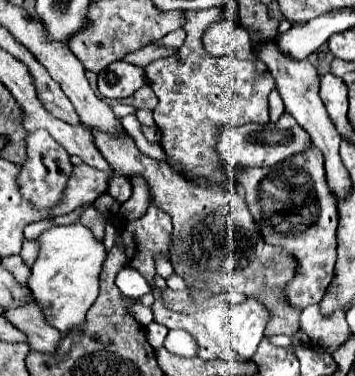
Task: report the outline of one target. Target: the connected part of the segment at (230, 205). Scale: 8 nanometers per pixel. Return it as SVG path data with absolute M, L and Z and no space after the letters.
M86 126L86 128L92 132L94 144L102 152L102 156L108 160L108 164L126 178L130 178L132 174L142 174L148 182L150 196L154 198L158 208L162 208L166 214L172 216L174 232L172 232L172 256L170 258L172 258L172 266L178 276L182 276L192 286L210 286L210 290L214 290L214 294L234 288L242 294L250 294L250 296L258 298L266 306L266 310L270 310L270 320L266 324L266 336L270 336L270 334L292 336L294 332L298 332L300 310L290 308L286 304L286 300L282 298L282 286L294 276L294 258L290 258L290 254L286 254L286 250L278 250L278 248L266 246L262 242L262 236L258 234L258 226L254 226L254 218L246 210L244 198L240 198L232 190L224 192L224 190L200 188L200 186L190 184L184 176L176 174L166 162L158 162L158 160L144 156L138 150L132 136L126 134L124 130L120 130L118 134L106 134L106 132L90 128L90 126Z

